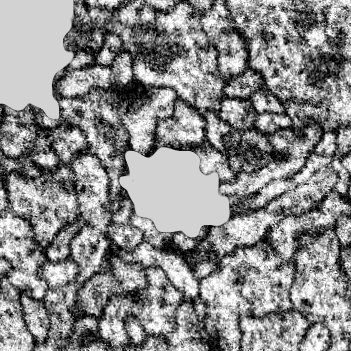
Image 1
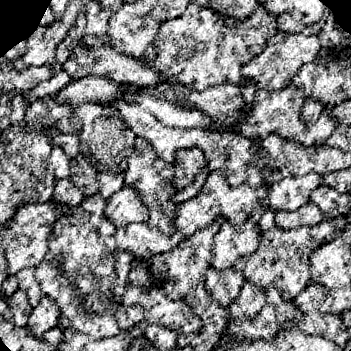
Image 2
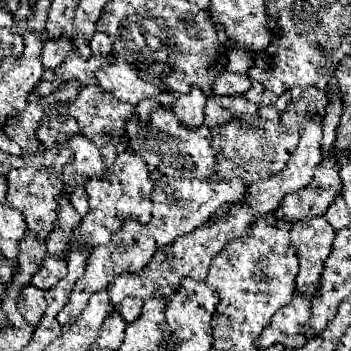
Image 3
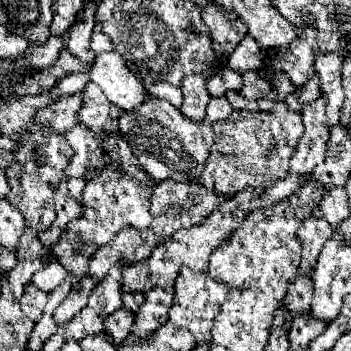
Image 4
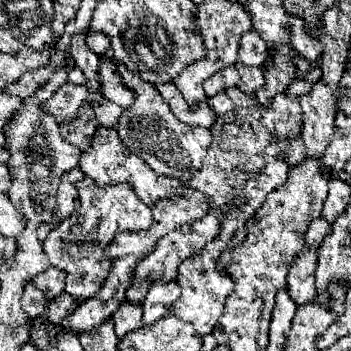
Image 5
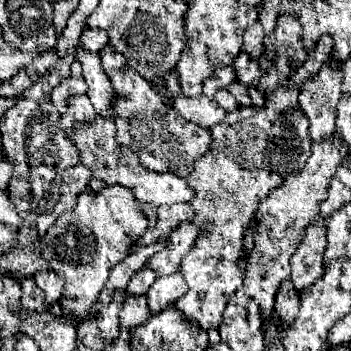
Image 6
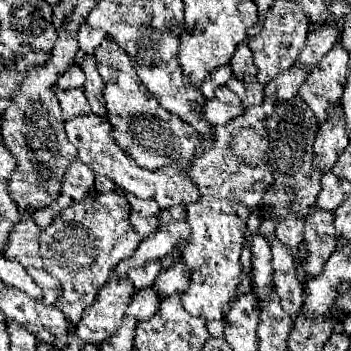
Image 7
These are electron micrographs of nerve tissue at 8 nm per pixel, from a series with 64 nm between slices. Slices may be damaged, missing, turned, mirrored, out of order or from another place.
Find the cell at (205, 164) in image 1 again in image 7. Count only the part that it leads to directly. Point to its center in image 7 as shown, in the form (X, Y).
(154, 137)

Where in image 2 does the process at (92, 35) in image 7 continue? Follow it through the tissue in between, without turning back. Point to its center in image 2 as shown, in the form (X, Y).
(128, 316)

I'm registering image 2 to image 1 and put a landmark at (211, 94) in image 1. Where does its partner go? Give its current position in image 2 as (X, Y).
(91, 204)

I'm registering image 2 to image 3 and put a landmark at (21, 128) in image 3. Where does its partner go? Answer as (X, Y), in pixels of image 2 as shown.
(245, 321)

